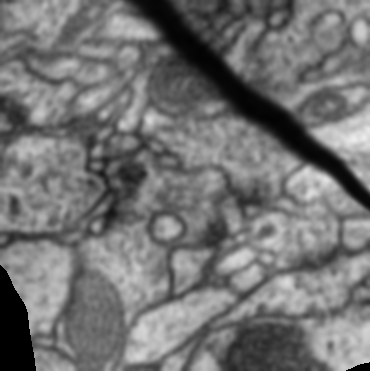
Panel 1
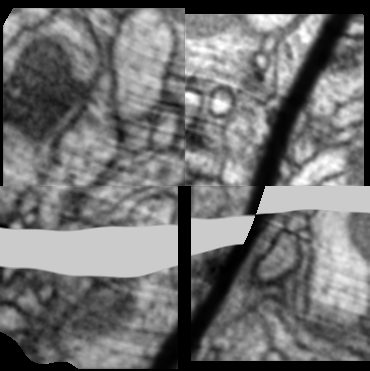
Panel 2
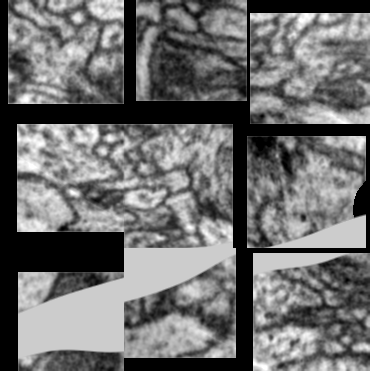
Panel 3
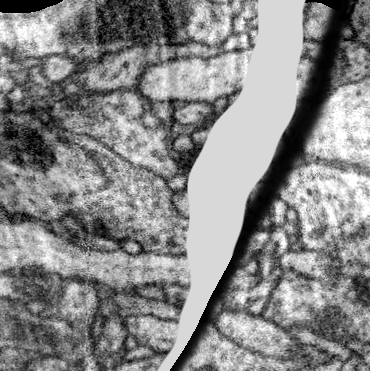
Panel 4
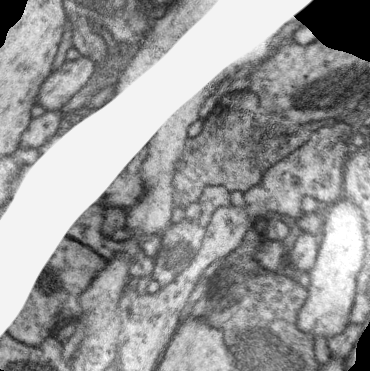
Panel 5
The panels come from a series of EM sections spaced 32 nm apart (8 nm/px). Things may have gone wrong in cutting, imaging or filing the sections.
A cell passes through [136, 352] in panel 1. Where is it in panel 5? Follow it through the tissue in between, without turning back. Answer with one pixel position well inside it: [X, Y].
[343, 247]

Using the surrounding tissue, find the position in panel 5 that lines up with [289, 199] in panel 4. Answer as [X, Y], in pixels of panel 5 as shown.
[165, 290]

